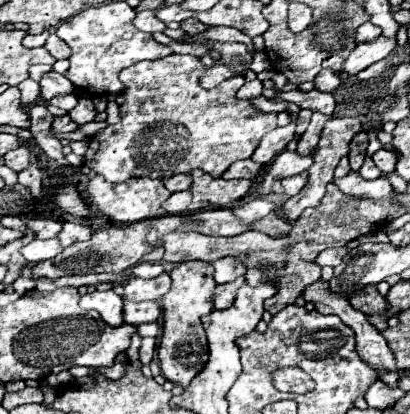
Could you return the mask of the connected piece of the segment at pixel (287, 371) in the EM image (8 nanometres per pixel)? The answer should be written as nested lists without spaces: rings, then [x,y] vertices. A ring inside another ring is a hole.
[[[277,368],[271,378],[273,378],[273,386],[279,392],[307,394],[315,388],[315,382],[301,368]]]

